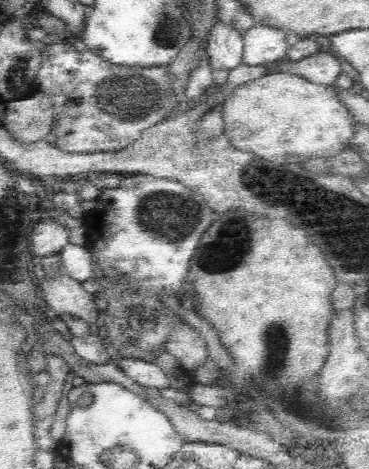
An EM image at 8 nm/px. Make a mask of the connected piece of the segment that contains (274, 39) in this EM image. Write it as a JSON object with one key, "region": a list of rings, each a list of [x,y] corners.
{"region":[[[255,25],[243,34],[241,62],[248,66],[267,65],[287,59],[287,35],[270,26]]]}

